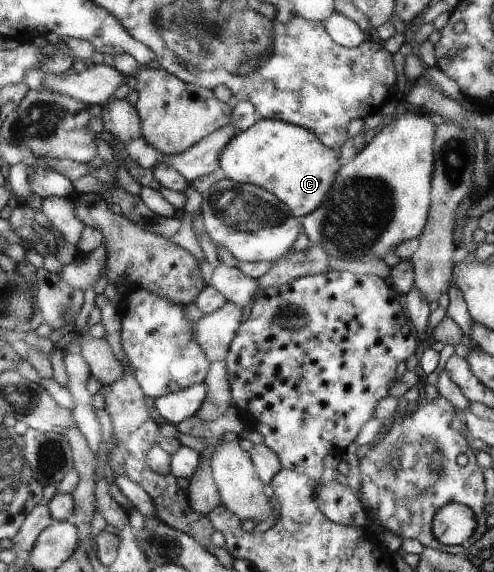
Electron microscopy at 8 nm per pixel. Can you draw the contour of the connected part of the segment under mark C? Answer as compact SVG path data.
M261 118L228 142L220 156L220 167L227 179L260 186L273 193L301 219L319 209L329 198L341 170L338 152L325 146L317 134L305 127Z

